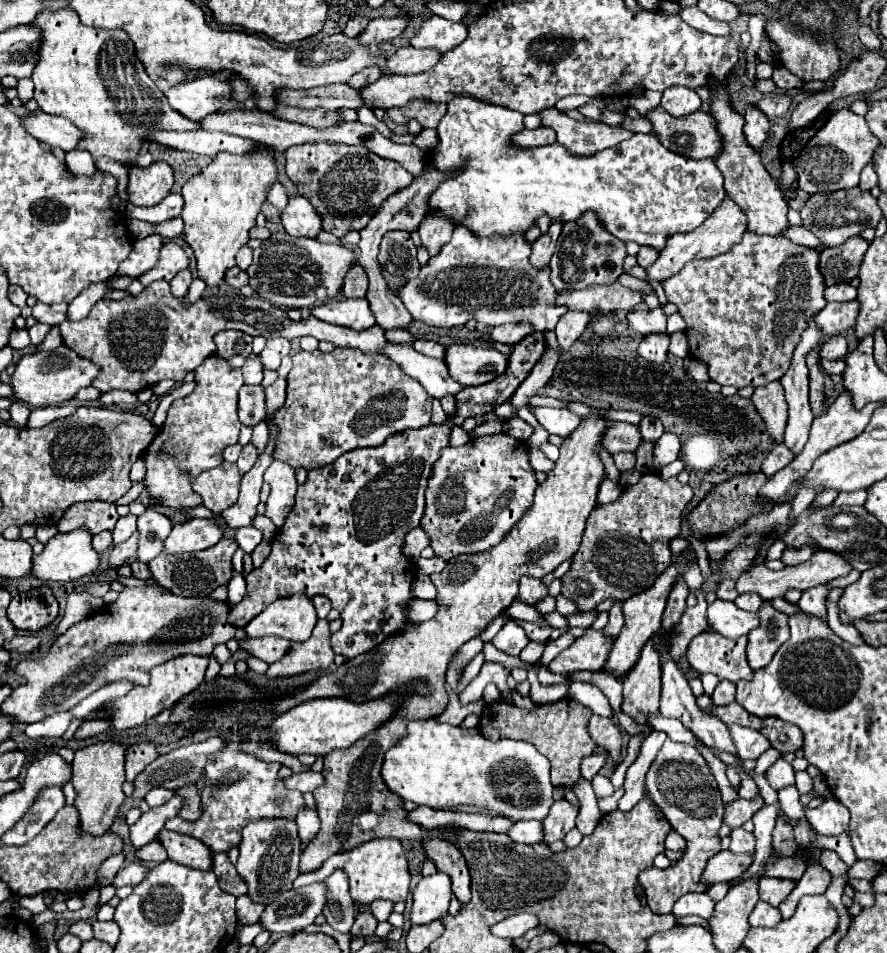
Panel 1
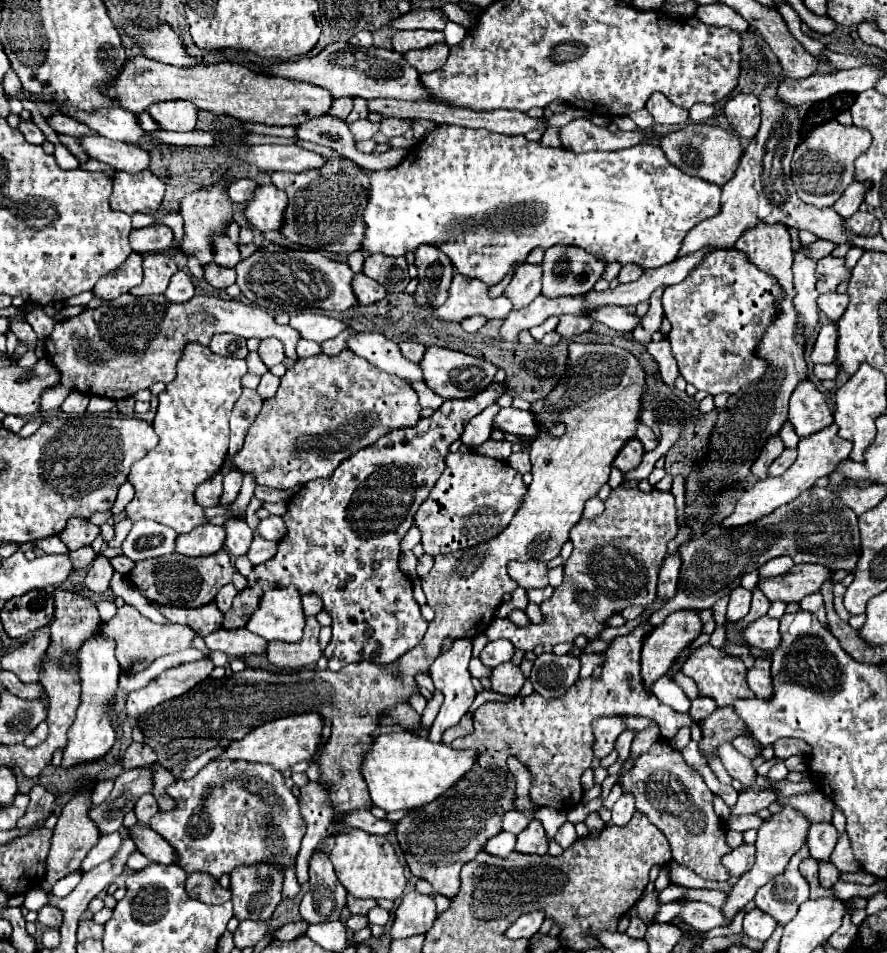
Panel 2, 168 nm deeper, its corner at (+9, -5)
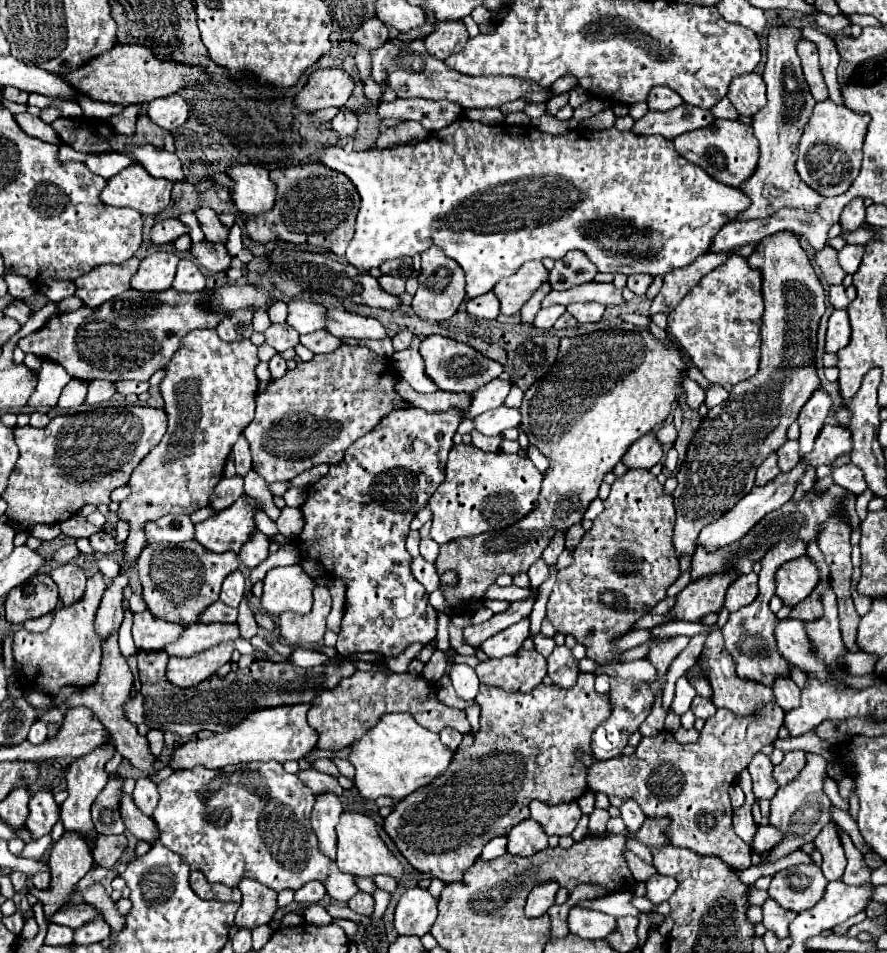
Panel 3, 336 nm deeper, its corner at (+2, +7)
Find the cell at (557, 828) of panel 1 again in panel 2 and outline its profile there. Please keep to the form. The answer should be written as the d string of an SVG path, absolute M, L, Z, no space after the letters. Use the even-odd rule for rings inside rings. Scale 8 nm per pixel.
M533 820L521 834L517 834L517 842L515 842L515 852L521 854L547 854L549 842L545 836L545 830L541 826L541 822Z

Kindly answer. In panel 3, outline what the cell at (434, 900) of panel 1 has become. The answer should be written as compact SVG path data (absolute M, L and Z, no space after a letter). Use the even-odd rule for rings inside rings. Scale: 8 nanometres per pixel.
M420 886L408 888L396 904L394 928L398 934L424 936L438 916L438 900Z

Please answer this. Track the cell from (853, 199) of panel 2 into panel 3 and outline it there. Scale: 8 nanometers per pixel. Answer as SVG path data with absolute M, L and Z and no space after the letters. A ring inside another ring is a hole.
M856 198L856 200L852 200L846 208L844 208L844 212L842 212L842 216L840 216L840 226L842 226L842 230L856 230L862 222L864 222L864 200L862 198Z

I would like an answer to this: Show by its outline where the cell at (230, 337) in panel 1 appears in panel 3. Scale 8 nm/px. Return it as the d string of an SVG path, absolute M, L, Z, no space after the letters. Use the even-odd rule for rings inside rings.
M236 310L232 316L222 320L222 324L218 324L216 332L226 342L250 338L254 332L252 330L252 312L250 310Z

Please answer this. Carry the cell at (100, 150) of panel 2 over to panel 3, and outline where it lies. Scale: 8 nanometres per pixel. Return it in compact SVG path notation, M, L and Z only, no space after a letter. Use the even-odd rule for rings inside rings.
M144 144L144 146L126 146L126 154L132 156L138 164L142 164L148 174L152 174L154 178L168 178L172 182L182 180L182 164L180 158L174 152L156 148L152 144Z

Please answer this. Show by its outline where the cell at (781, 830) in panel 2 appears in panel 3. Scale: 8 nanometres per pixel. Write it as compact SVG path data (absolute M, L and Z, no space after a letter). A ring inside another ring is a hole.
M808 752L806 754L806 766L798 774L798 778L794 778L788 786L778 788L776 796L770 800L772 802L770 816L768 816L770 826L776 826L780 832L784 832L784 838L766 854L764 864L776 862L778 858L784 858L784 856L800 850L802 844L812 842L818 836L818 832L822 830L822 826L830 822L830 814L828 814L830 800L822 790L822 776L826 774L826 764L828 762L824 760L824 756Z

